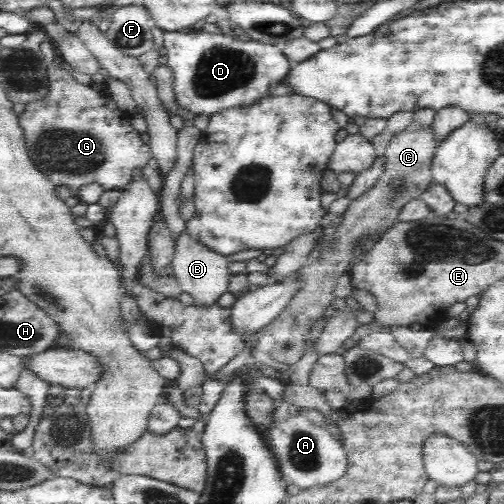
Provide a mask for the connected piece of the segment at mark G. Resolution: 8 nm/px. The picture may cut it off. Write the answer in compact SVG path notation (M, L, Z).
M49 38L40 42L40 51L47 64L48 92L35 101L34 105L26 104L26 110L19 116L19 126L23 131L30 159L40 172L46 173L54 186L66 184L74 193L91 182L98 182L104 190L121 190L140 174L141 168L152 158L151 148L142 141L140 133L131 124L133 114L118 109L108 94L94 91L90 85L82 85L82 80L76 80L68 71L56 67L55 50Z

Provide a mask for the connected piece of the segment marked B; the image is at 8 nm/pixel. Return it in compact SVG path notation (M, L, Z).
M188 229L175 240L175 253L171 264L181 290L190 294L196 306L212 306L224 292L228 292L229 278L232 274L228 271L227 258L221 253L214 252L208 245L202 244L200 240L190 235Z

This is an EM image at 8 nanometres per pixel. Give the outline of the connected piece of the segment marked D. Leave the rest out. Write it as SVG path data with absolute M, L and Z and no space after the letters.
M216 30L193 33L164 31L166 55L163 63L172 69L177 106L196 115L212 117L236 107L250 107L268 96L268 88L288 82L292 67L286 56L272 44L256 40L234 40L230 36L212 34Z

